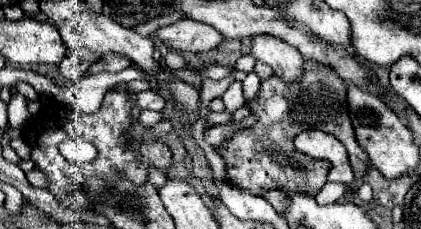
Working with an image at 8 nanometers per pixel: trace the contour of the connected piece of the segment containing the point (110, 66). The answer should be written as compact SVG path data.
M116 54L114 58L102 58L96 64L92 64L90 74L94 74L94 72L122 72L128 66L130 66L130 60L126 60L126 56Z

